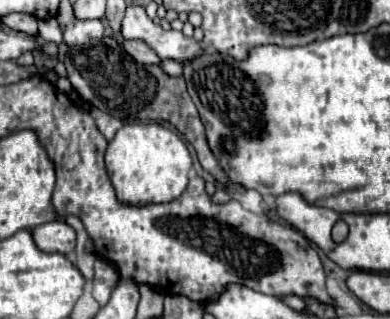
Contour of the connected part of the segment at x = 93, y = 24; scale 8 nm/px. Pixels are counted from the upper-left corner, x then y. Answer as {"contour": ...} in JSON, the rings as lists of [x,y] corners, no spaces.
{"contour":[[[87,19],[87,21],[75,21],[75,25],[73,27],[67,27],[65,31],[63,31],[63,39],[65,39],[65,43],[67,45],[75,45],[75,47],[79,47],[79,45],[85,45],[87,41],[91,41],[91,39],[99,39],[99,37],[103,37],[103,23],[99,21],[99,19]]]}

